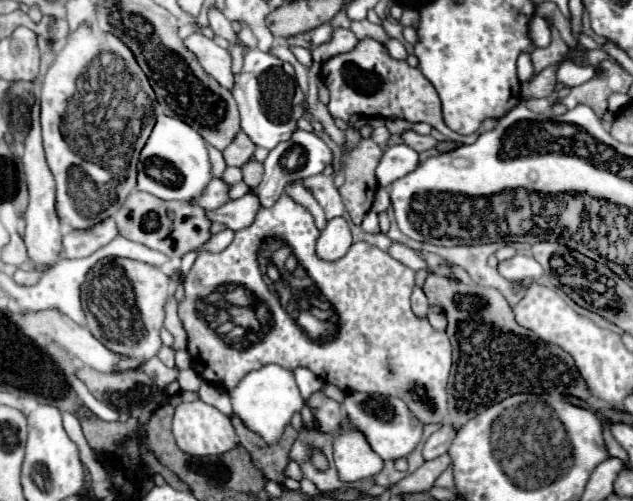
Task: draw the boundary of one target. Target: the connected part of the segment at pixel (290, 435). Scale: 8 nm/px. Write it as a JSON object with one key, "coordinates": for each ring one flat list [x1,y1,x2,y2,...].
{"coordinates":[[232,414,232,426,238,434,240,446,250,454,252,464,266,476,266,480,282,484,286,480,284,470,288,466,288,452,298,438,298,432,288,426,278,444,266,444,256,432,244,426,244,422,236,414]]}

